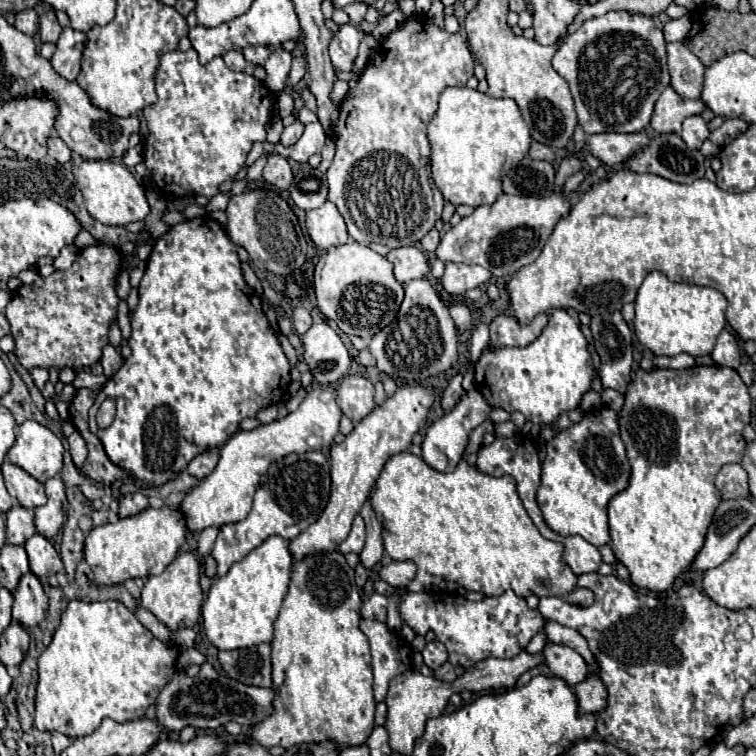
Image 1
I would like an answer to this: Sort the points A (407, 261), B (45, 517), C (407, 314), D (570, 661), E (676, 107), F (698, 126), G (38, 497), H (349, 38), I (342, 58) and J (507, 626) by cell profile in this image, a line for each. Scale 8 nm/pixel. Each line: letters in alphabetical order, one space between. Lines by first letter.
A
B
C
D
E
F
G
H I
J

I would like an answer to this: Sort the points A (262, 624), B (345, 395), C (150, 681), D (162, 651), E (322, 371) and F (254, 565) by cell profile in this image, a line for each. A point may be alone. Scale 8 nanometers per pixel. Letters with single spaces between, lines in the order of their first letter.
A F
B
C D
E

